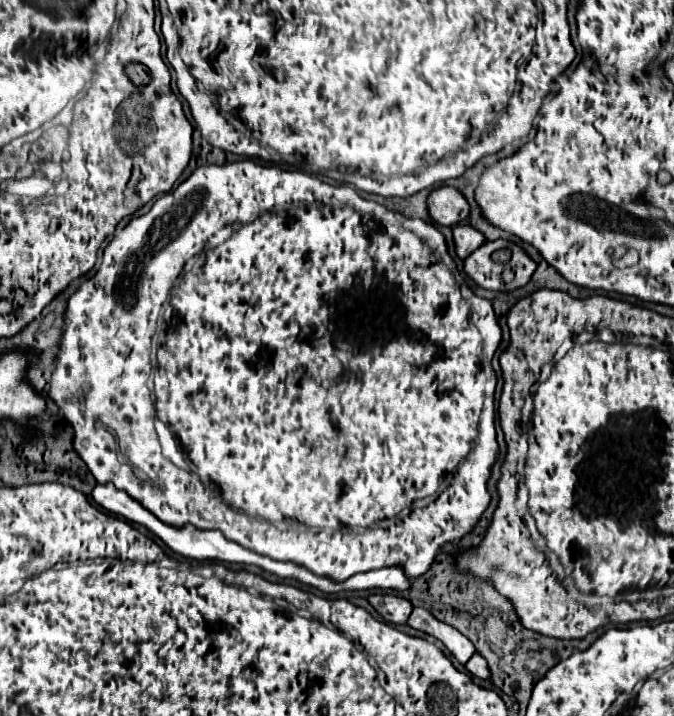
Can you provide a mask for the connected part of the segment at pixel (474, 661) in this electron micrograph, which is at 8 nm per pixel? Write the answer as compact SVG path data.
M474 654L474 656L470 658L470 662L466 664L466 668L468 668L468 672L470 672L472 676L476 676L476 678L480 678L480 680L490 678L488 664L486 664L486 660L484 660L480 654Z

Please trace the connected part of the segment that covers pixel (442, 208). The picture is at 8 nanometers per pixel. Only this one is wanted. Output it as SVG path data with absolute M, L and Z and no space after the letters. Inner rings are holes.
M440 186L428 196L430 216L442 226L456 226L470 216L470 206L462 192L452 186Z

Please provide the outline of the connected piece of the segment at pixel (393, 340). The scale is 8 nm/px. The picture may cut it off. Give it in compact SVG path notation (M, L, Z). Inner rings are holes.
M250 160L224 166L200 166L178 188L160 196L152 204L150 212L132 218L120 232L116 232L110 244L104 248L104 258L98 272L70 296L66 308L66 326L62 330L62 340L56 354L56 368L46 394L56 402L66 422L74 428L72 446L86 462L96 482L112 482L118 490L124 490L130 498L138 500L146 510L156 514L156 518L164 524L176 528L192 524L198 530L220 530L228 540L238 542L244 548L280 562L298 562L298 566L306 566L310 572L336 582L360 572L392 566L400 566L410 580L420 578L426 574L426 570L430 570L442 546L456 544L478 524L480 516L490 504L488 480L500 452L494 426L497 377L492 369L492 356L502 342L502 330L498 326L492 302L470 294L464 284L458 286L450 268L442 262L434 248L430 248L430 240L440 240L440 232L432 224L406 218L376 202L364 200L352 186L330 186L304 172L260 166ZM216 222L238 222L238 228L214 250L210 250L210 246L204 250L204 244L216 234ZM194 254L198 256L192 270L186 272L172 290L184 264ZM168 296L174 312L168 320L164 342L156 352L158 376L154 394L158 420L154 430L154 402L150 398L150 390L146 388L146 380L150 376L150 338L156 330L156 320L164 298ZM83 384L90 384L86 394L81 392ZM184 454L190 460L190 470L200 478L202 484L190 470L182 470L188 468ZM438 488L442 488L440 494L434 496L428 506L412 508L416 500L436 494Z

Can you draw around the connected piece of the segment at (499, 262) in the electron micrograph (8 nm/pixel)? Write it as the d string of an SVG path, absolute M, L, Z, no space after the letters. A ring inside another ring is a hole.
M494 240L494 242L486 242L482 244L476 252L472 252L466 260L464 260L464 270L466 274L482 288L486 290L516 290L522 288L530 282L534 270L536 270L536 262L514 242L508 240Z

